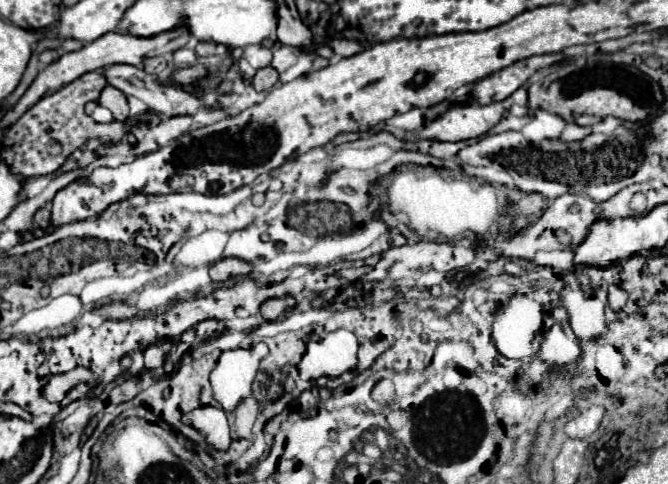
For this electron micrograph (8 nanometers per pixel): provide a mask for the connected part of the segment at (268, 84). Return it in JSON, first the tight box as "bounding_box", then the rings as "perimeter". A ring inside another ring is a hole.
{"bounding_box":[253,67,279,91],"perimeter":[[[263,67],[255,73],[253,77],[253,87],[257,91],[265,91],[265,89],[271,89],[275,83],[279,81],[279,73],[273,69],[273,67]]]}

